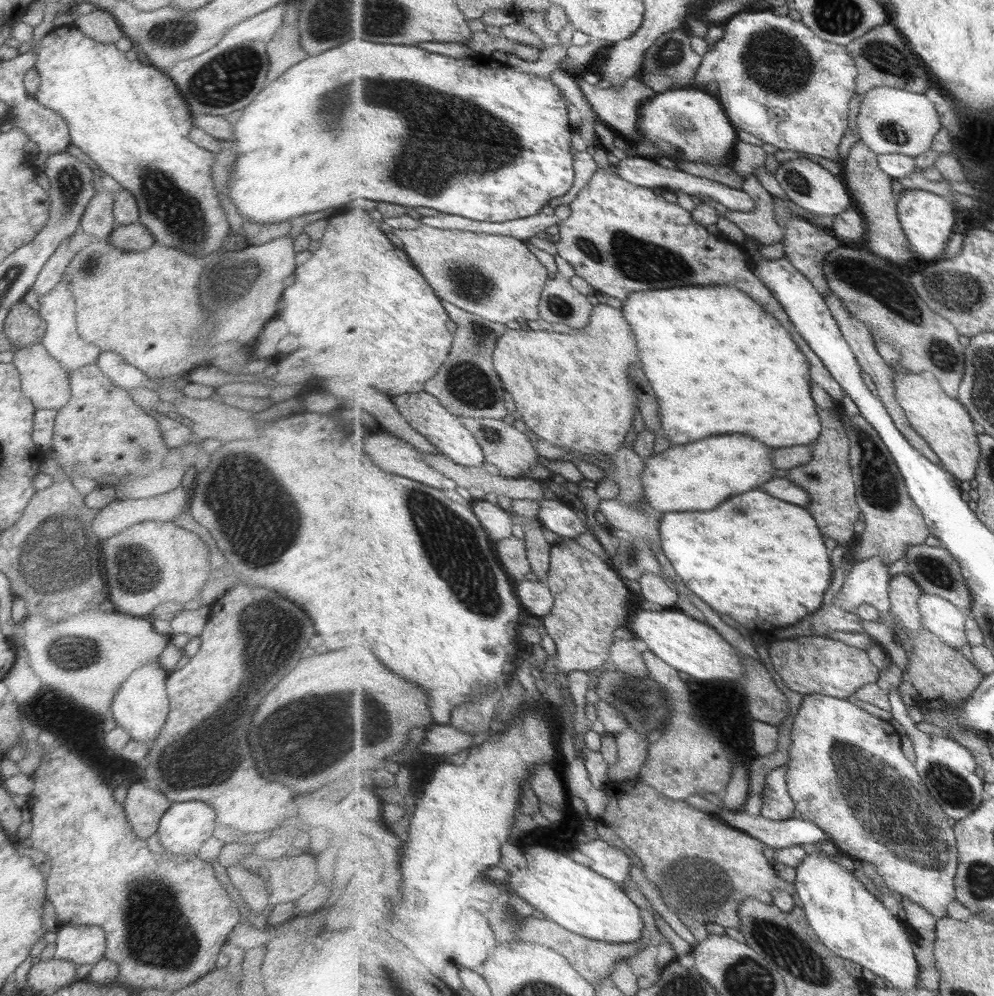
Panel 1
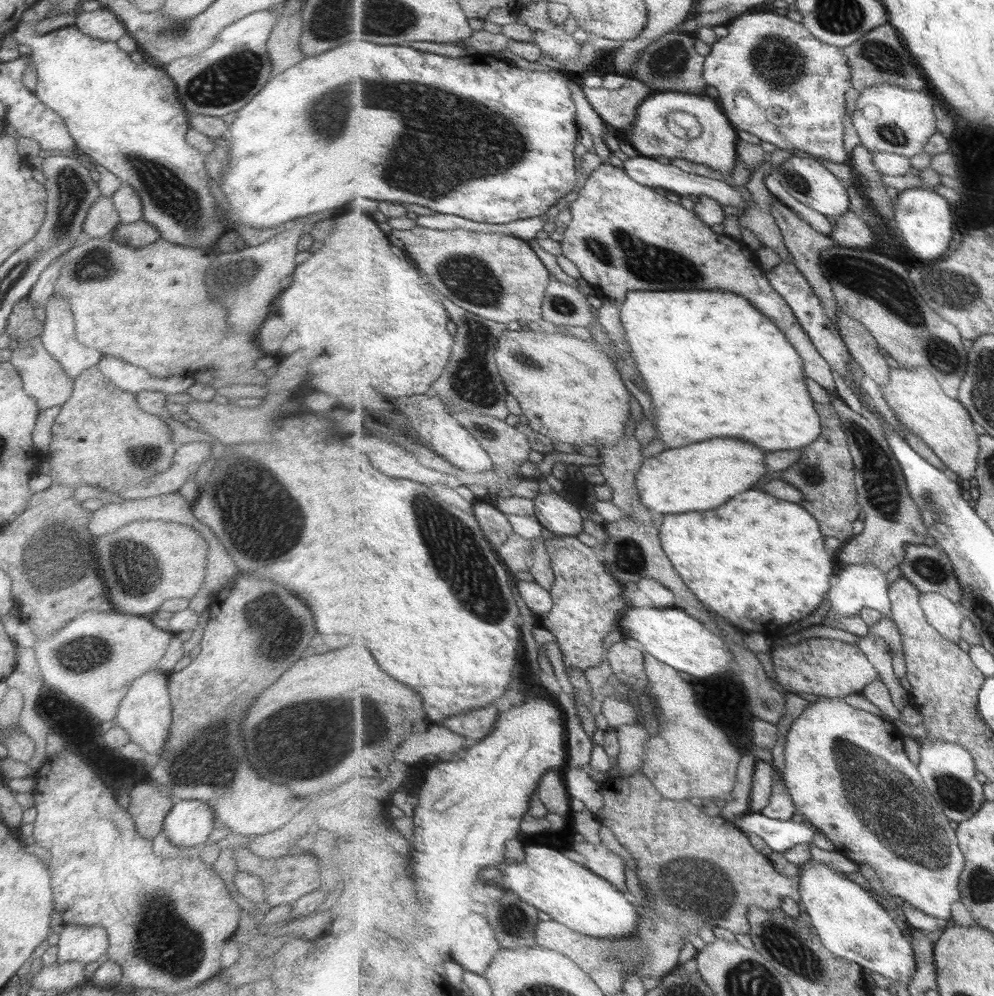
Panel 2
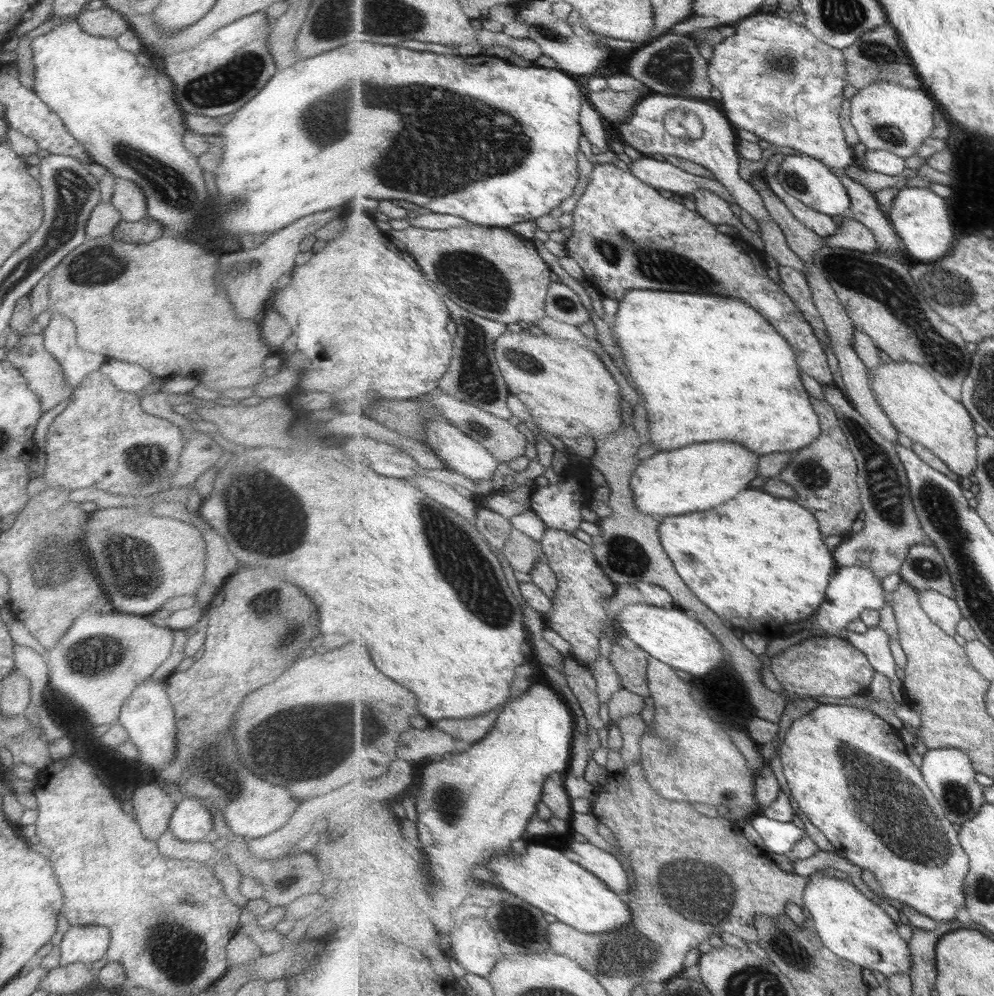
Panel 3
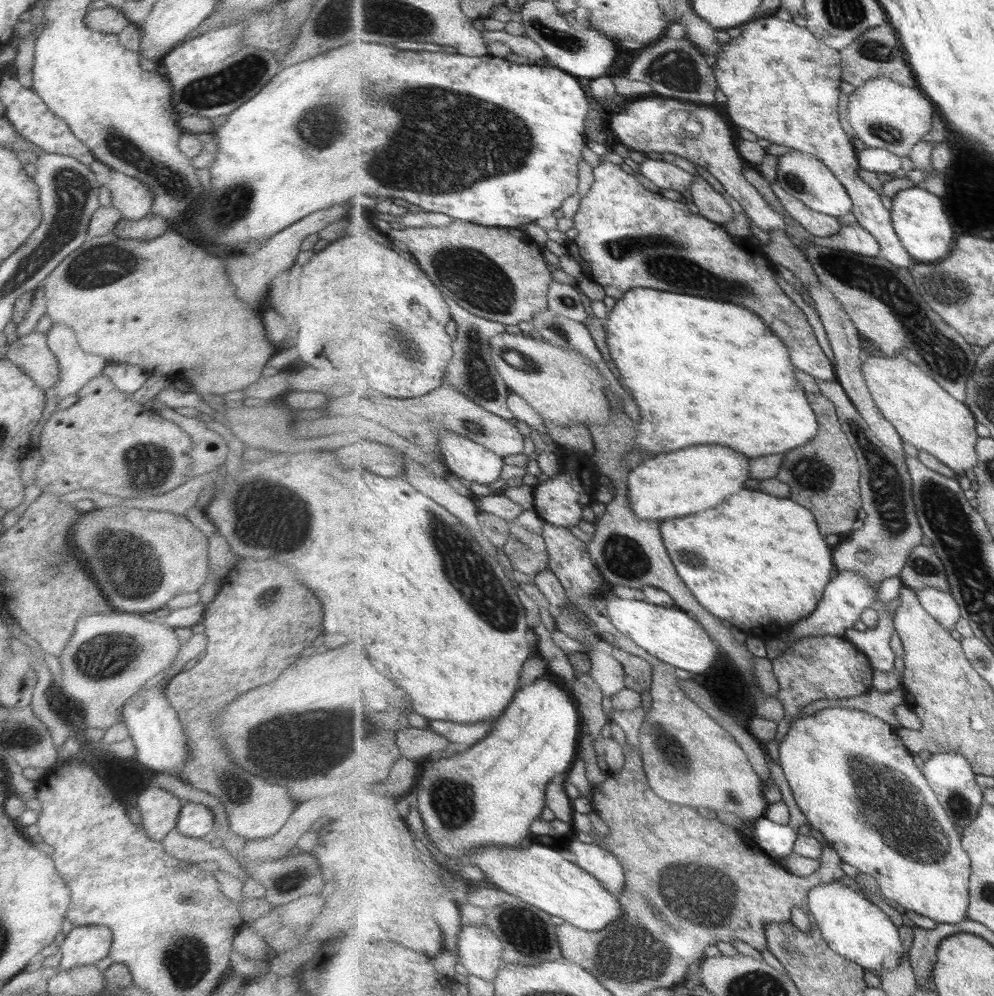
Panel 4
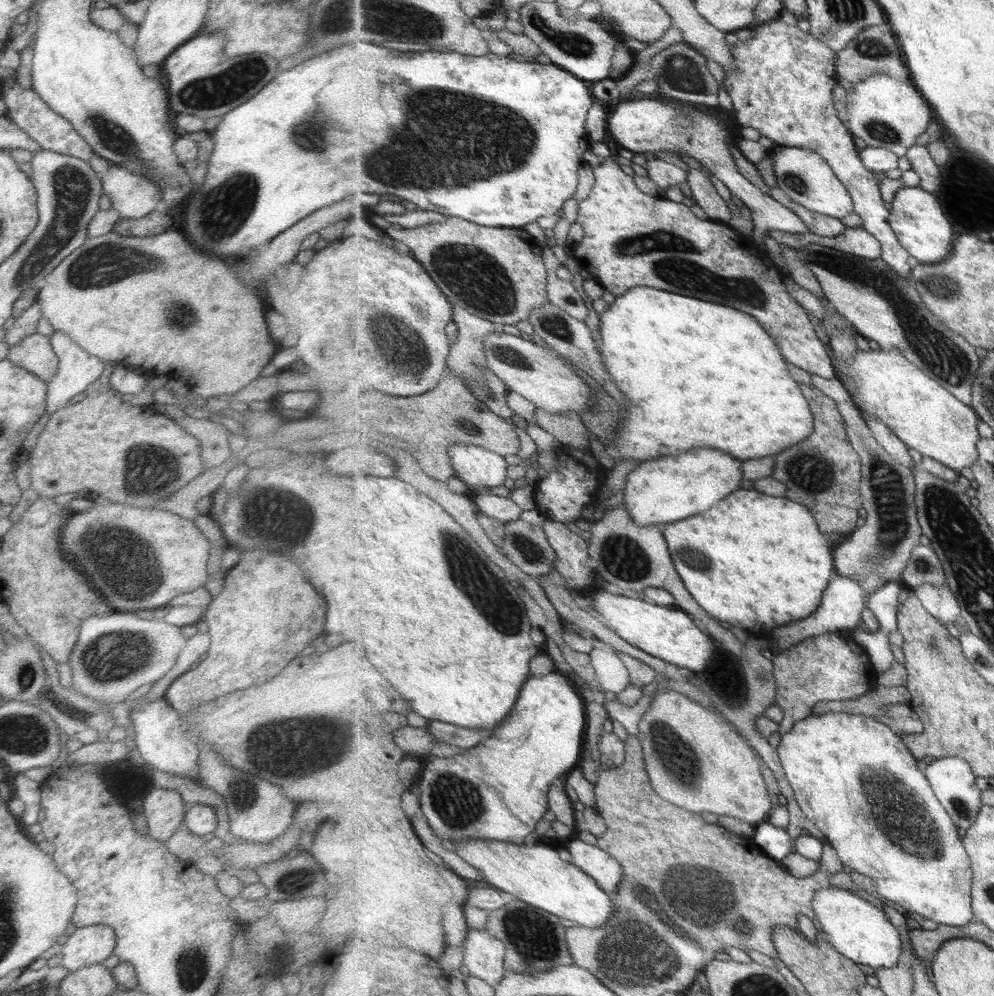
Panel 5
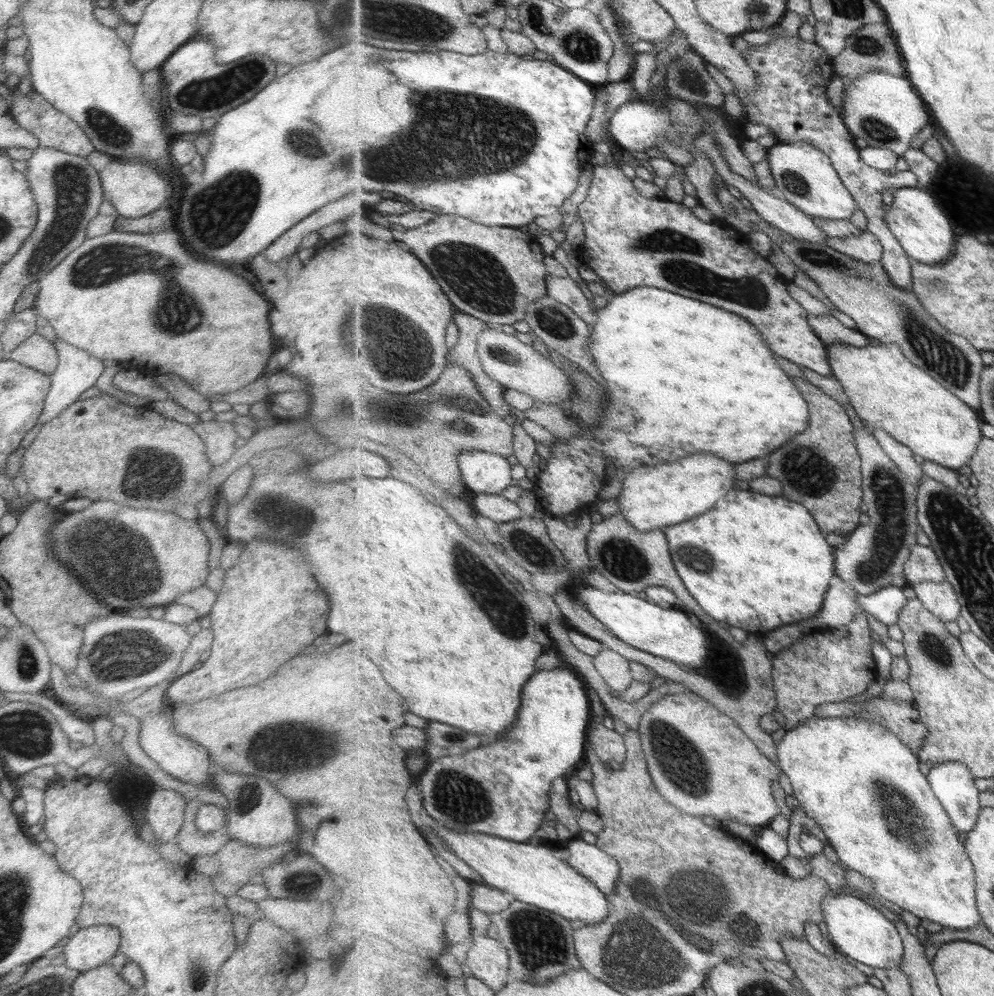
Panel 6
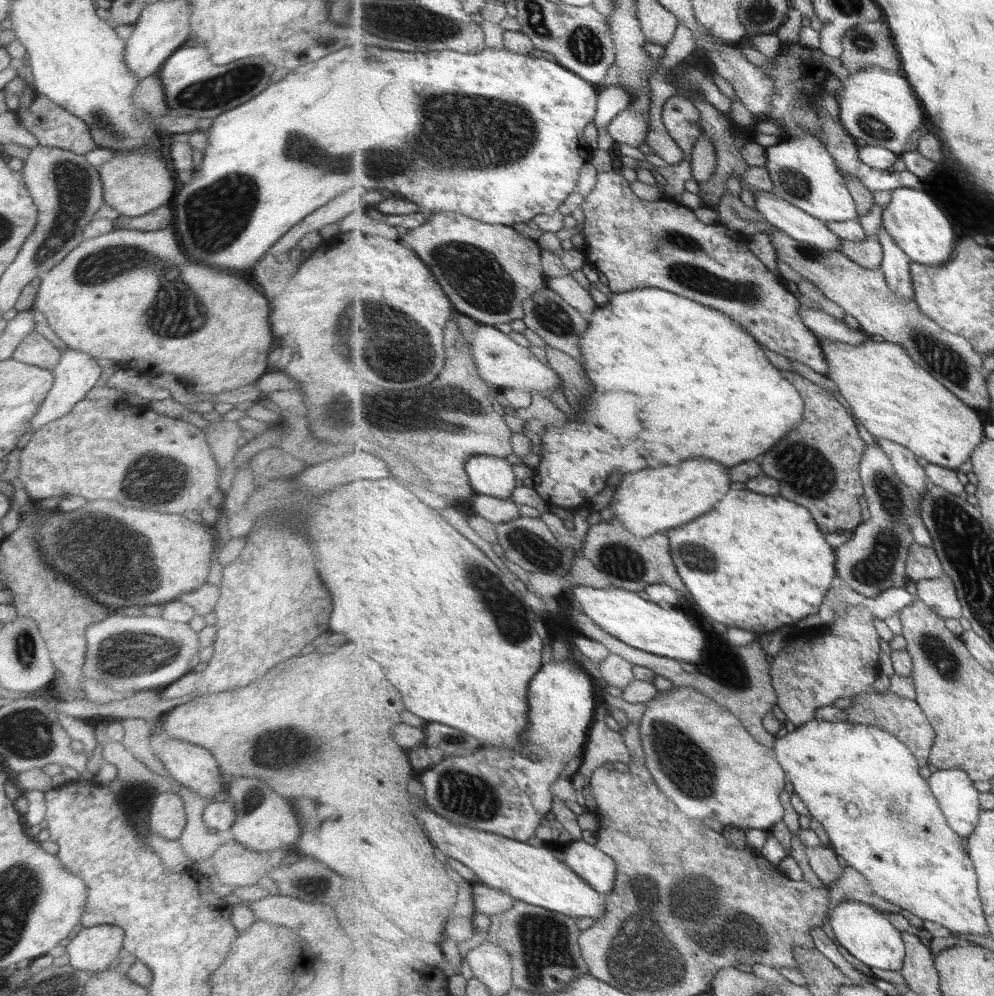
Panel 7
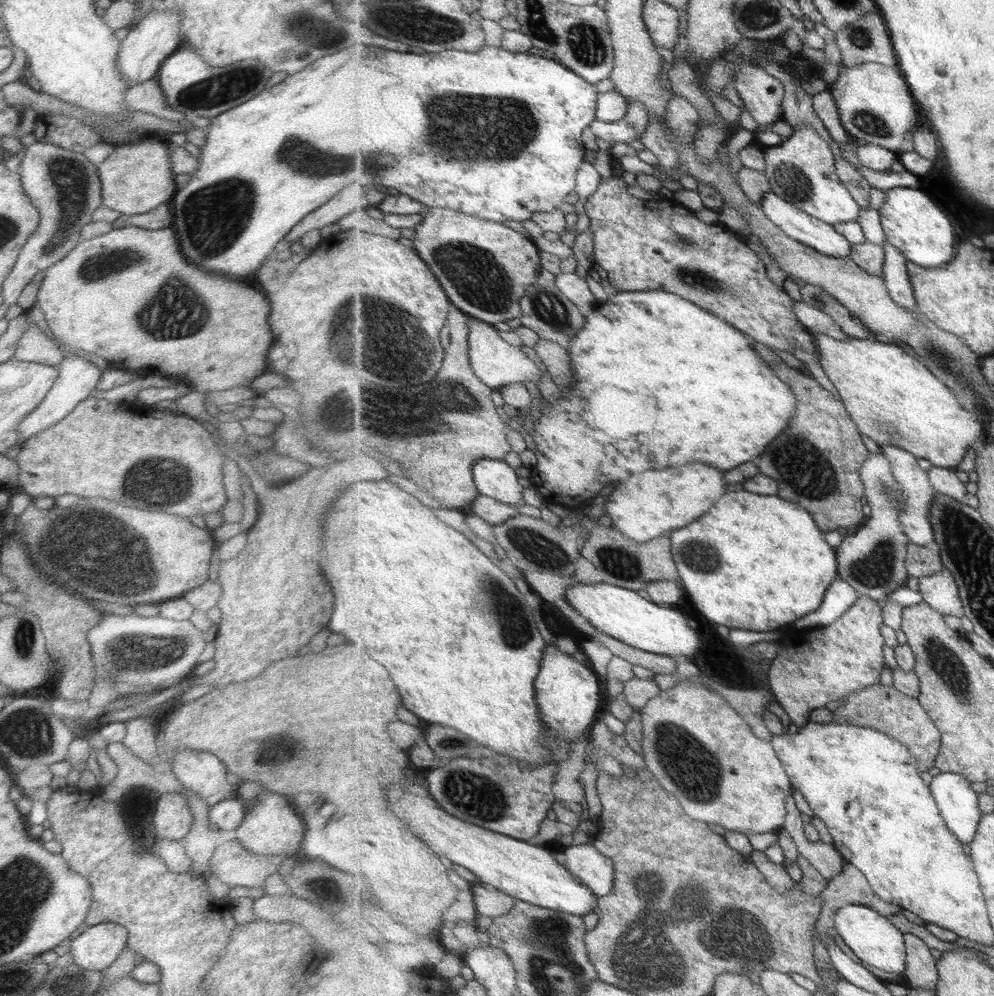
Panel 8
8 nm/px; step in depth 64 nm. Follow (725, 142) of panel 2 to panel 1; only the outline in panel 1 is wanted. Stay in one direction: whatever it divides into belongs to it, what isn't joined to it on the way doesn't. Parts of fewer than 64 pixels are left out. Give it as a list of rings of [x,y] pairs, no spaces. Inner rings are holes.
[[[703,87],[671,89],[649,100],[643,107],[638,128],[641,140],[633,145],[638,157],[656,159],[663,156],[672,160],[705,163],[714,166],[731,166],[730,161],[735,160],[735,144],[737,130],[724,110],[717,95],[705,92]],[[684,117],[689,121],[691,132],[677,130],[674,124],[677,119]]]

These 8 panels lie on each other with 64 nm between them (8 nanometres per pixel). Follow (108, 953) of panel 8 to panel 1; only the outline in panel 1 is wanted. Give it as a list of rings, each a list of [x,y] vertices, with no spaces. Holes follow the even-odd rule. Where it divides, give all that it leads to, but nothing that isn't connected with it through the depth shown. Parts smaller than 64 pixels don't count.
[[[59,925],[54,940],[55,952],[53,958],[74,962],[77,966],[81,964],[94,965],[104,956],[106,938],[104,930],[100,926],[89,925]]]

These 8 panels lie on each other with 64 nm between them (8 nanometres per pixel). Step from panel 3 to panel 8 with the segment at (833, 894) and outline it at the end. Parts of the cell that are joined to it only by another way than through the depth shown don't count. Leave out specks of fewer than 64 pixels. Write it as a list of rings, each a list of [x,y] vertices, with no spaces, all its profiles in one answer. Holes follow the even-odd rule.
[[[850,905],[841,908],[836,915],[833,933],[838,933],[843,938],[845,944],[862,961],[862,964],[872,965],[892,974],[904,974],[907,968],[905,935],[893,924],[893,921],[878,914],[871,907]]]

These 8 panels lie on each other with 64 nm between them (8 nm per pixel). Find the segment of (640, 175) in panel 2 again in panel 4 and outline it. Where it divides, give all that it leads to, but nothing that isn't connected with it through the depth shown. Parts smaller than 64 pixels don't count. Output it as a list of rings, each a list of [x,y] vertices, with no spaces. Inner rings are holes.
[[[648,158],[639,165],[639,173],[653,182],[659,189],[673,189],[679,192],[691,190],[691,185],[697,177],[685,172],[675,164],[667,164],[662,160]]]

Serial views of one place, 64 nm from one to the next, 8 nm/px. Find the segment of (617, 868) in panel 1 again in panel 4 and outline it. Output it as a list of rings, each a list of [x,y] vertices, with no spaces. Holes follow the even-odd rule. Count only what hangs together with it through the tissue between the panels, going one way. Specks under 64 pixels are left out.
[[[576,839],[570,845],[570,852],[576,857],[577,866],[602,882],[613,895],[618,896],[625,890],[627,878],[623,866],[611,852]]]

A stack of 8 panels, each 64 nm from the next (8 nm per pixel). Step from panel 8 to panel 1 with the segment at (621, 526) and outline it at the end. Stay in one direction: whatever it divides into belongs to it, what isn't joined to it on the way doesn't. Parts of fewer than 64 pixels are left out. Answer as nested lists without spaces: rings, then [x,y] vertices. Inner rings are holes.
[[[713,436],[687,446],[675,446],[649,457],[643,469],[646,500],[663,513],[715,510],[735,494],[755,490],[775,478],[773,448],[751,436]]]

